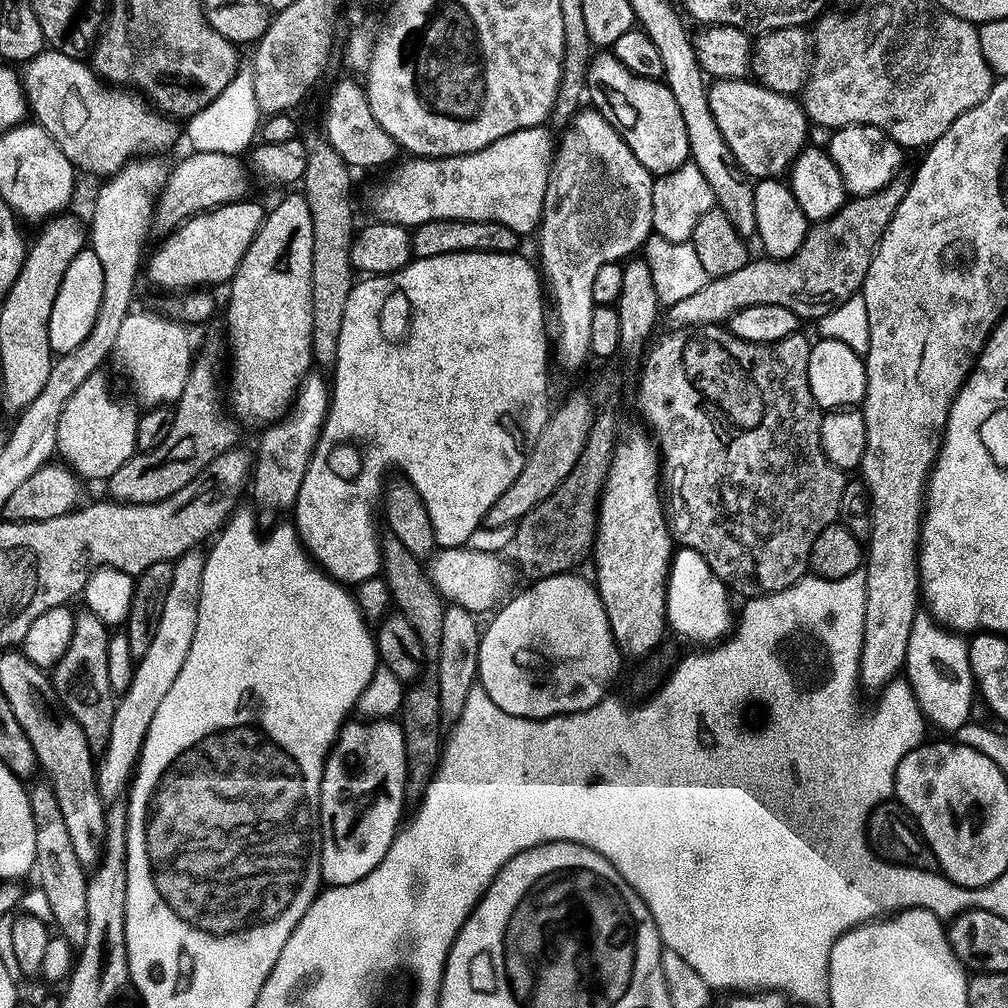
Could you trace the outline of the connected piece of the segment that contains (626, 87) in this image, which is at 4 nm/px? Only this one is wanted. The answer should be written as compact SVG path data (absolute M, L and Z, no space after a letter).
M600 54L600 57L597 55L588 65L586 96L591 107L618 129L634 158L638 158L638 162L642 162L642 166L651 172L653 177L673 172L678 166L689 161L686 122L682 122L682 110L678 110L678 102L674 102L674 94L670 94L667 84L651 76L636 76L626 70L626 66L622 66L622 62L618 62L615 56Z

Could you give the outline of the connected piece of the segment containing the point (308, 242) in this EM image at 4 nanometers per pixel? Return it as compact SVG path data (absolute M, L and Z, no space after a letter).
M302 194L288 196L265 215L263 226L250 242L227 289L228 344L232 347L232 364L230 360L226 404L248 424L267 426L276 423L291 408L296 389L313 367L312 262L314 235L307 200Z

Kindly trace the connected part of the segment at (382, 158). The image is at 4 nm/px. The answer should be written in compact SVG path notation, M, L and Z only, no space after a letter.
M340 80L328 96L328 105L324 108L323 135L352 168L372 168L395 161L398 145L377 124L369 108L368 98L363 87L358 88L352 80Z

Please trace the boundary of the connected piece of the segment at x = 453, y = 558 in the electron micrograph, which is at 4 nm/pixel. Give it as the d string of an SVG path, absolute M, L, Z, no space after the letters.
M465 546L440 548L427 561L426 575L431 580L433 588L444 597L445 601L451 602L455 607L465 608L473 614L488 611L491 613L509 595L508 587L512 584L513 569L509 561L499 559L502 558L495 552L479 553L478 550L470 550Z

